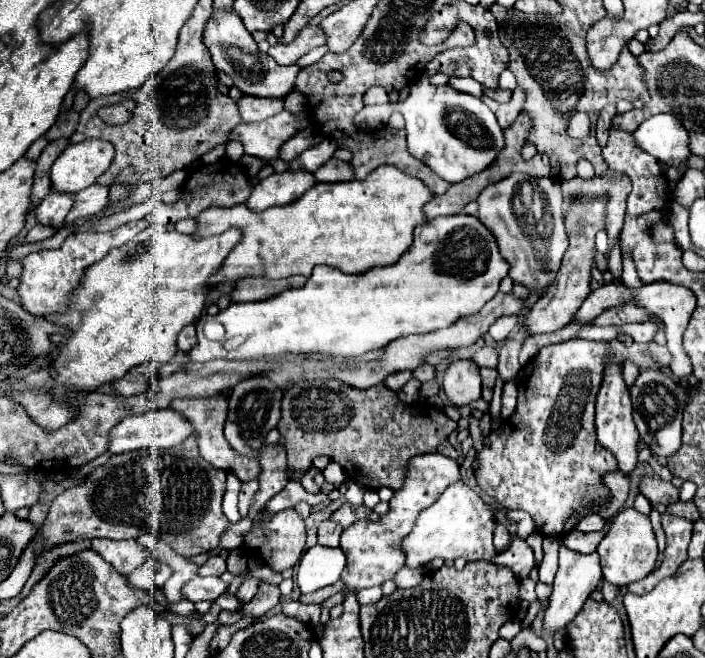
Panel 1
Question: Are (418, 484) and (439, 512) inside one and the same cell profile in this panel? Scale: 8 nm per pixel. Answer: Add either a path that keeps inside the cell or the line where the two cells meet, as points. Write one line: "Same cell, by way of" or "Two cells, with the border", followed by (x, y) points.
Two cells, with the border (406, 567), (406, 554), (404, 553), (402, 543), (411, 533), (419, 514), (425, 508), (434, 504), (448, 487), (459, 483), (462, 479)

